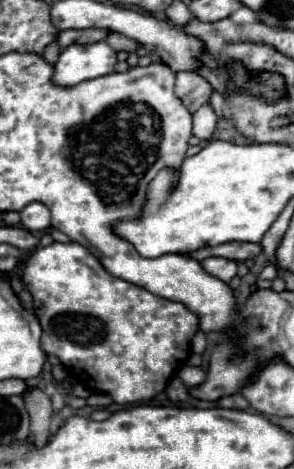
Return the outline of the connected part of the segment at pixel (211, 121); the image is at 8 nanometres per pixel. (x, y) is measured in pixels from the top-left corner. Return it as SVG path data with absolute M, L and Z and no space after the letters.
M209 104L201 106L195 114L193 114L193 134L199 140L209 140L215 132L217 126L217 116L213 112L213 108Z

